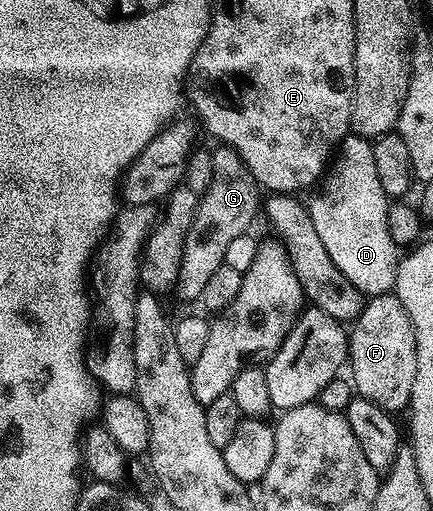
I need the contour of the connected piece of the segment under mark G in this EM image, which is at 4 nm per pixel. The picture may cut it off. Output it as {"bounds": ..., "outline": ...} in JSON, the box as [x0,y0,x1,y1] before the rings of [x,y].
{"bounds":[177,146,261,301],"outline":[[[226,146],[216,147],[211,152],[213,162],[213,182],[209,182],[207,191],[199,197],[199,208],[195,211],[193,226],[183,247],[183,262],[179,271],[177,293],[183,300],[198,301],[202,297],[206,283],[215,271],[223,265],[225,249],[233,243],[233,238],[248,235],[255,215],[261,212],[261,189],[253,178],[249,166]]]}

